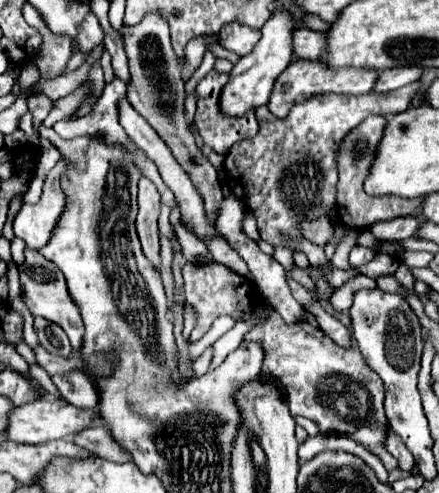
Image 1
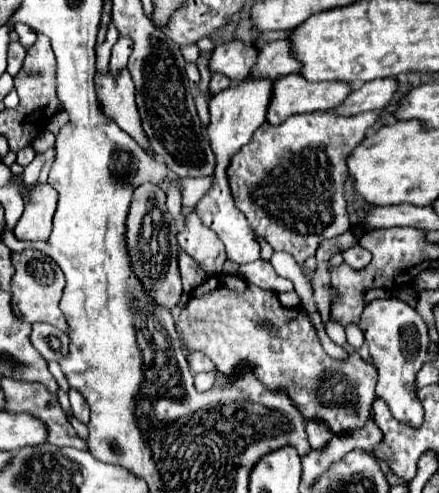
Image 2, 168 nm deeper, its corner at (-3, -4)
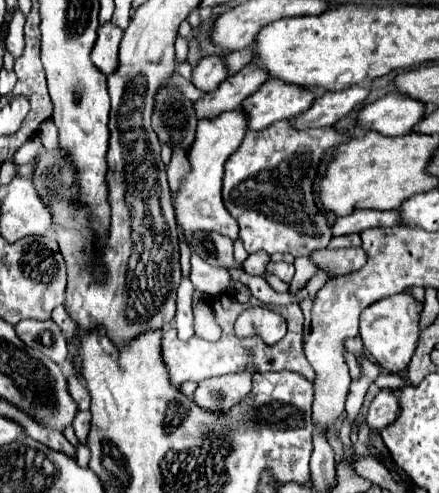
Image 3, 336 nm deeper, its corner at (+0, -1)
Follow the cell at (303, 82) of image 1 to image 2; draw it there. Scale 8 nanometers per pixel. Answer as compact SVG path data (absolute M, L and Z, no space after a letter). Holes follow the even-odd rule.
M300 73L280 77L280 81L274 81L272 85L266 121L270 125L280 125L286 117L296 113L328 111L332 105L340 105L348 93L350 85L336 85L336 81L312 85L310 81L304 81Z

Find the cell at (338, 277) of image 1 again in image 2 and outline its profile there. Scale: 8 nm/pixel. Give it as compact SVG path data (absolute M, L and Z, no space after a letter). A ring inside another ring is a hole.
M372 111L372 113L362 113L362 115L356 115L356 117L328 117L328 113L304 113L304 115L292 115L288 117L282 125L268 125L264 123L260 129L256 129L252 141L240 149L240 153L236 153L236 157L230 161L230 167L228 167L228 179L230 179L230 189L232 189L232 197L234 197L234 203L236 207L246 215L248 219L248 225L250 229L254 231L256 239L266 239L274 251L286 251L290 253L296 263L300 265L302 271L310 278L313 272L306 273L304 270L304 261L308 257L314 257L318 245L324 241L324 239L332 239L332 237L338 237L340 233L348 231L350 229L350 221L348 221L348 211L346 211L346 201L344 201L344 181L346 181L346 175L348 175L348 169L346 169L346 159L348 159L348 153L352 153L352 149L356 145L360 145L360 141L364 139L364 133L368 127L374 125L374 121L378 119L378 111Z

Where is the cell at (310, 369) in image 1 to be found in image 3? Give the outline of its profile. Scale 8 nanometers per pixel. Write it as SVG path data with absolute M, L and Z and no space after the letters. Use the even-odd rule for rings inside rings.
M217 294L213 296L213 316L217 318L217 324L221 326L223 334L217 342L205 342L203 338L193 336L191 340L179 340L175 328L171 326L169 330L163 332L163 360L169 368L171 374L171 384L173 386L181 386L185 380L195 380L201 382L203 378L209 376L221 376L221 374L235 374L241 370L253 370L253 372L279 372L279 370L291 370L297 372L301 376L305 376L307 380L313 382L315 374L305 358L303 352L303 314L299 304L287 304L287 306L273 306L273 304L263 304L257 298L251 298L249 302L241 304L239 300L235 300L229 294ZM251 306L269 306L275 308L277 314L281 314L287 320L287 334L281 342L268 346L260 340L259 336L253 338L245 338L239 340L233 332L233 324L237 320L237 316Z

